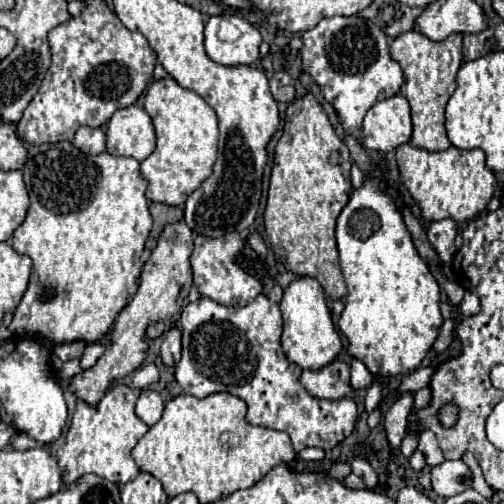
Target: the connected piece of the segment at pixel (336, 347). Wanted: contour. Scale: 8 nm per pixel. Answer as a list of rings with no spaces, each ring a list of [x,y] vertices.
[[[298,277],[294,279],[282,295],[280,311],[284,319],[284,333],[282,333],[282,349],[286,357],[302,369],[310,367],[324,367],[338,355],[342,349],[342,341],[334,329],[330,309],[326,305],[326,295],[322,285],[314,277]]]

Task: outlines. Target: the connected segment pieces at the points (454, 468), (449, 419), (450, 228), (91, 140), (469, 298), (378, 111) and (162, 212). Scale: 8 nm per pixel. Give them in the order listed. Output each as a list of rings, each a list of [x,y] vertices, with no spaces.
[[[444,461],[432,469],[432,489],[436,495],[448,499],[472,485],[472,473],[464,461]]]
[[[444,405],[444,407],[438,411],[438,421],[440,421],[444,427],[454,427],[456,421],[458,421],[458,407],[456,407],[456,405]]]
[[[452,219],[430,223],[428,241],[436,249],[438,259],[440,259],[442,265],[450,265],[454,255],[456,255],[454,239],[456,239],[456,223]]]
[[[80,127],[72,141],[80,151],[88,155],[100,155],[106,151],[106,133],[104,129],[94,127]]]
[[[466,291],[462,303],[460,303],[460,311],[462,311],[464,317],[478,315],[480,313],[480,301],[478,301],[478,297],[474,293]]]
[[[394,95],[370,107],[364,117],[362,133],[364,147],[378,153],[388,153],[398,145],[408,143],[412,135],[412,121],[406,97]]]
[[[150,203],[150,213],[152,213],[152,219],[154,219],[154,227],[152,227],[152,233],[150,233],[150,239],[146,241],[146,249],[154,249],[156,247],[156,241],[162,233],[162,229],[170,223],[178,223],[182,219],[182,209],[180,207],[166,207],[162,203]]]

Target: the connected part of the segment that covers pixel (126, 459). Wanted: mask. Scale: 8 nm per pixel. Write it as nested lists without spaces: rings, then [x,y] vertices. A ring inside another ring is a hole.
[[[128,385],[110,387],[98,405],[90,405],[86,401],[76,403],[66,443],[58,451],[58,465],[66,483],[74,483],[82,475],[94,473],[112,483],[124,485],[140,473],[130,451],[138,443],[138,439],[148,431],[148,425],[138,419],[138,415],[134,413],[134,405],[136,395]]]

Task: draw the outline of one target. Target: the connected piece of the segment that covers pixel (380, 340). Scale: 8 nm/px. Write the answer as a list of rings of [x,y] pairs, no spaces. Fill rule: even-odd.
[[[366,179],[360,189],[352,191],[350,201],[342,209],[336,223],[336,241],[340,267],[348,287],[344,311],[338,319],[338,331],[348,339],[348,355],[362,361],[378,379],[408,375],[416,371],[440,333],[440,289],[434,275],[428,271],[428,265],[414,249],[412,237],[396,203],[386,193],[382,193],[378,179]]]

